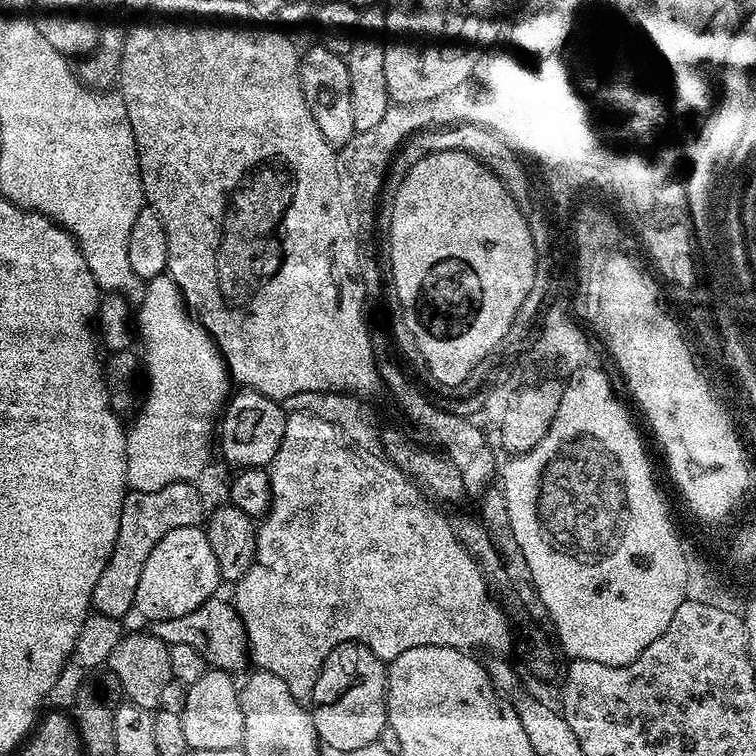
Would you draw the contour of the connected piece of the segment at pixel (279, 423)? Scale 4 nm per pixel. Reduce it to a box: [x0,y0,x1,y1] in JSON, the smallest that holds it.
[218,387,288,469]

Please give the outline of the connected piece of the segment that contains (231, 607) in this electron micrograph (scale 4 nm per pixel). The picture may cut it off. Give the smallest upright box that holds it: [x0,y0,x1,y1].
[150,595,250,674]

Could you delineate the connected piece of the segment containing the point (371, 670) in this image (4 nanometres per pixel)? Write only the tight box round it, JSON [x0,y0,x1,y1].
[310,640,388,752]

